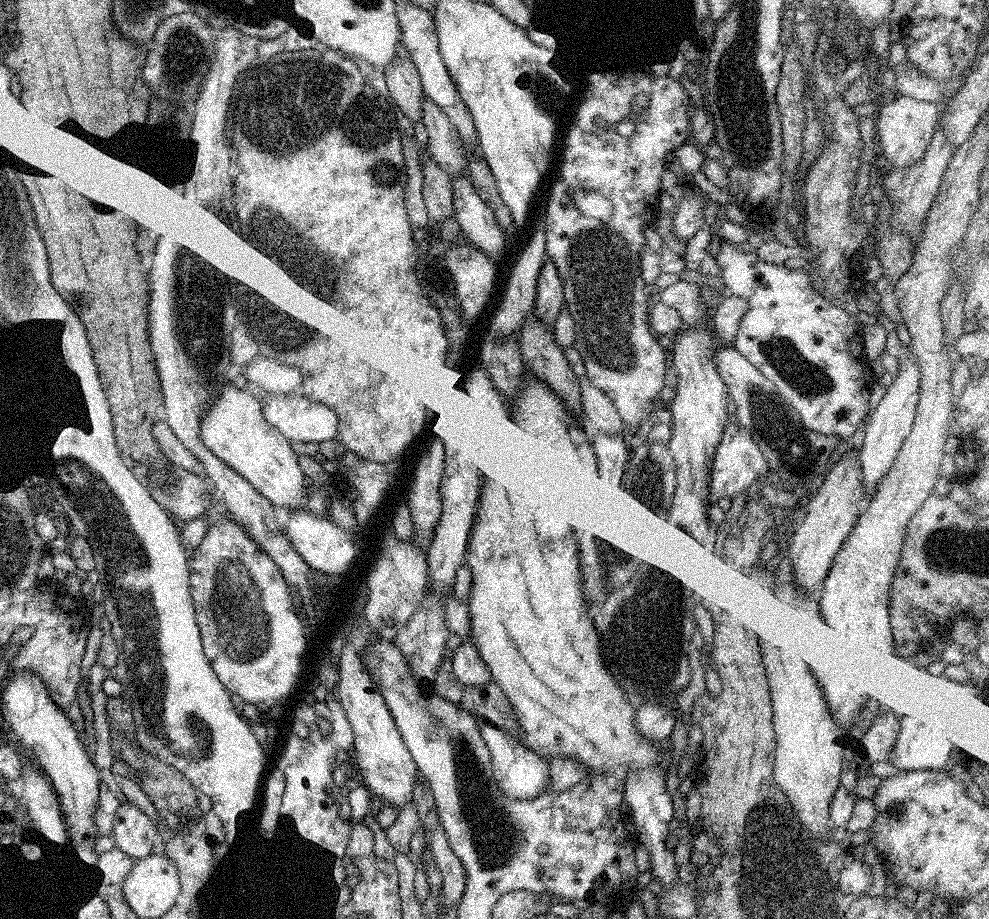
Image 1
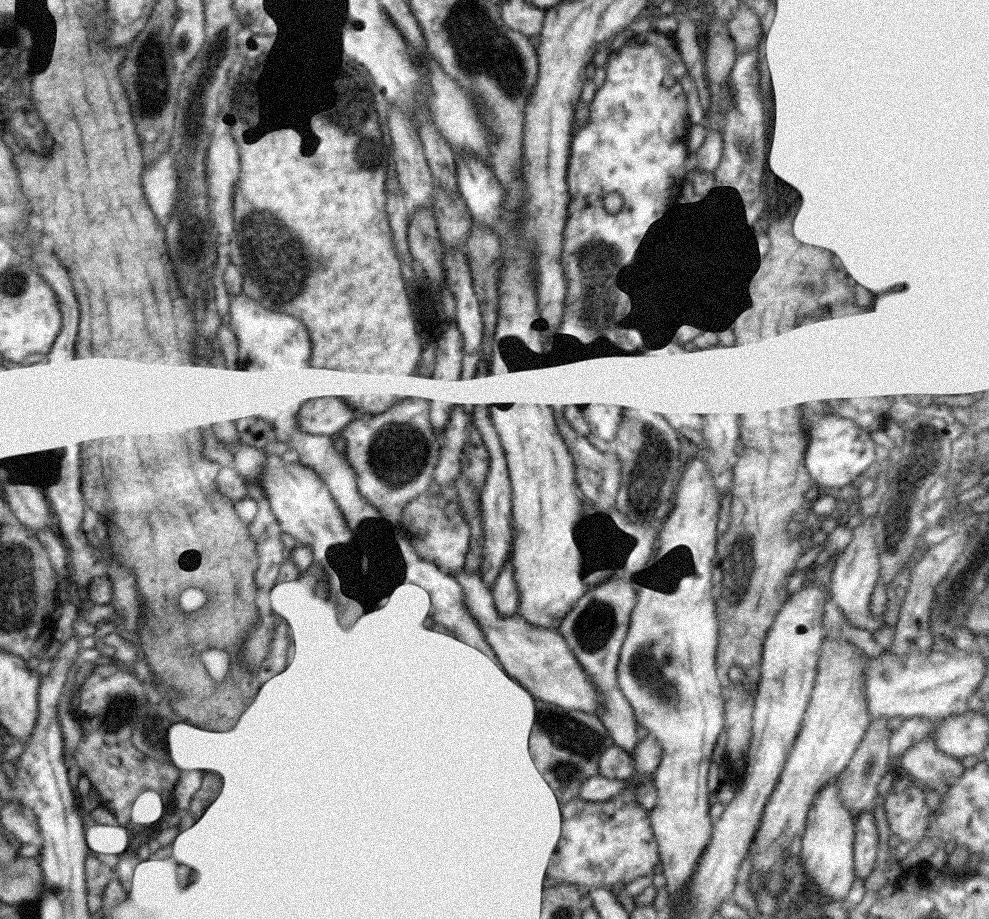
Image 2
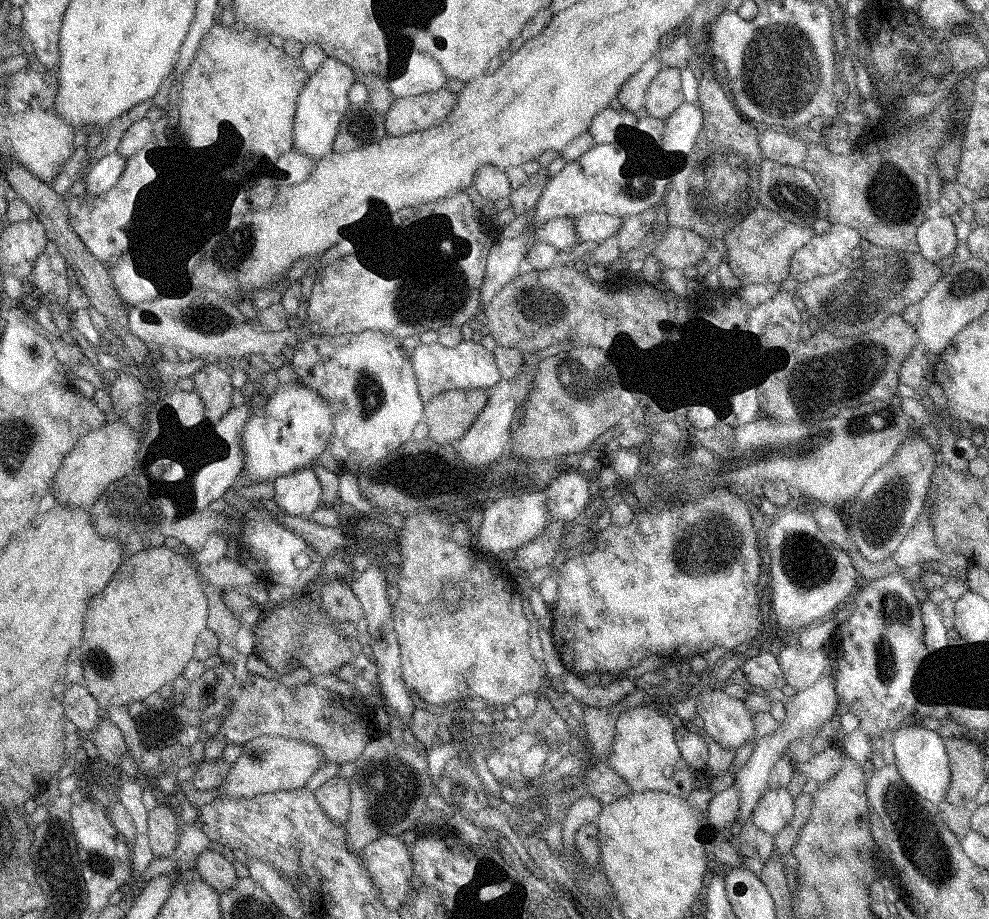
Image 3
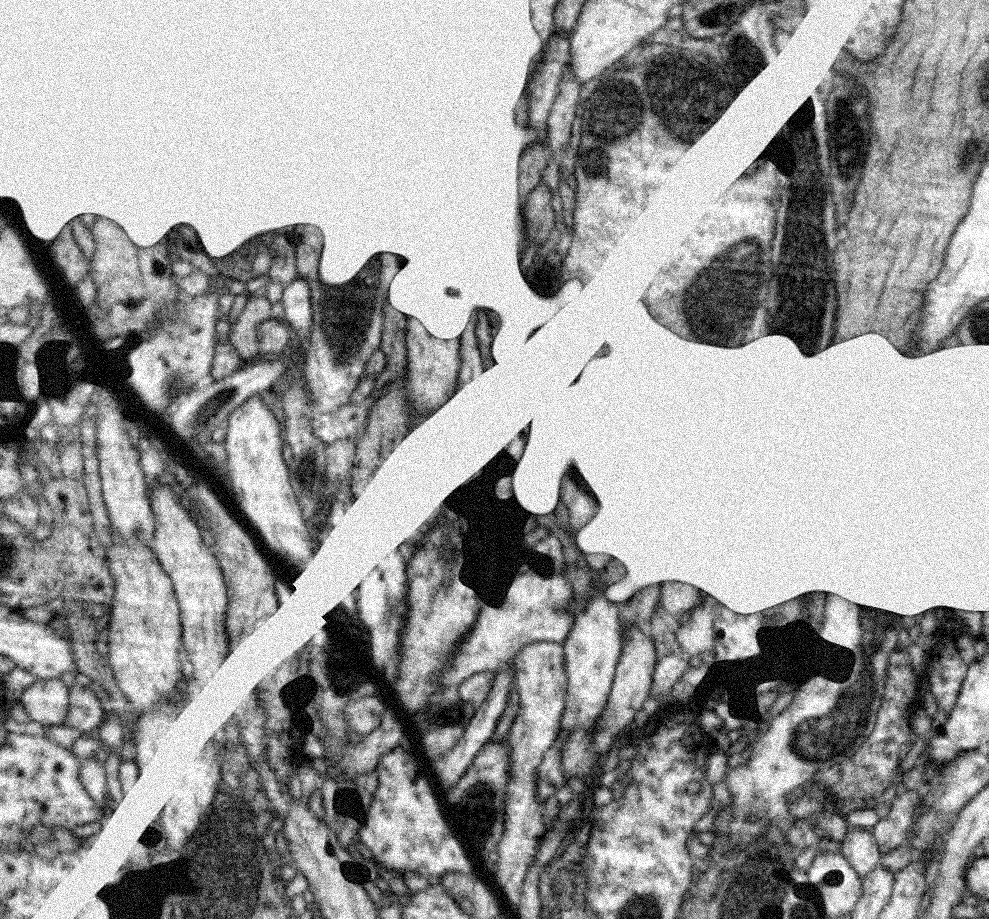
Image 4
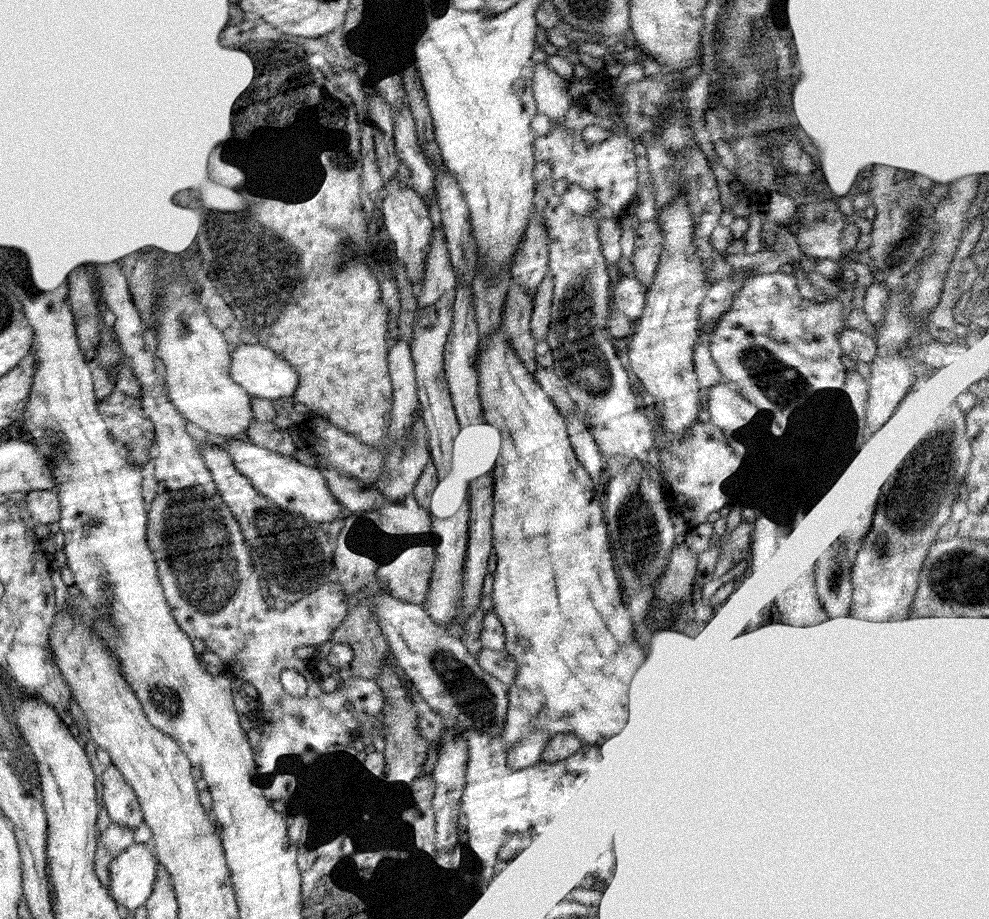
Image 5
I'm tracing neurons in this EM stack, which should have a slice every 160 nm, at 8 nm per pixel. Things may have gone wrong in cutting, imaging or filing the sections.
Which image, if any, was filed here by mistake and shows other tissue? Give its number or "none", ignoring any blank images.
3

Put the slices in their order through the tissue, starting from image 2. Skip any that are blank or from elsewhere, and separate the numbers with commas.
2, 4, 1, 5

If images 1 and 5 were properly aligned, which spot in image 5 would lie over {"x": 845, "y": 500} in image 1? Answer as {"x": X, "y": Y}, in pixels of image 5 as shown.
{"x": 854, "y": 529}

